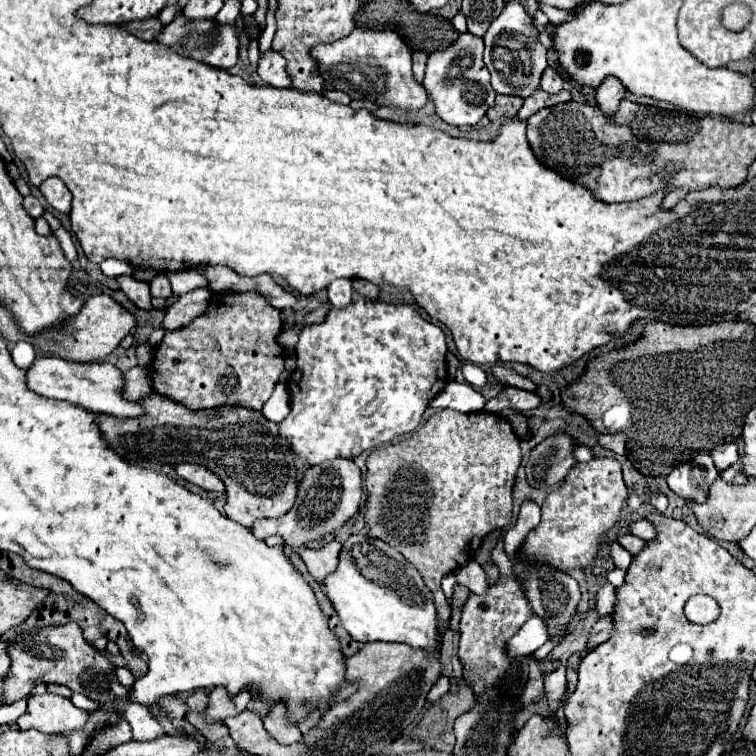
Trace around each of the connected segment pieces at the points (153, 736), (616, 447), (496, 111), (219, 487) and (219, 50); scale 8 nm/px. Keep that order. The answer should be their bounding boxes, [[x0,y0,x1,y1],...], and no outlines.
[[126,706,166,740],[598,432,626,456],[486,94,524,120],[174,462,224,492],[154,14,238,68]]

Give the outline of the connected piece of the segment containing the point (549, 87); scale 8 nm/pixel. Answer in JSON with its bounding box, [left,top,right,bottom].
[540,66,563,92]

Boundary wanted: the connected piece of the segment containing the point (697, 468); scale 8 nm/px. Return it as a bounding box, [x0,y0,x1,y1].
[668,452,720,502]

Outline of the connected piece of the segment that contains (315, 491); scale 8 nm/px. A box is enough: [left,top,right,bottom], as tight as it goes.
[252,458,362,550]

